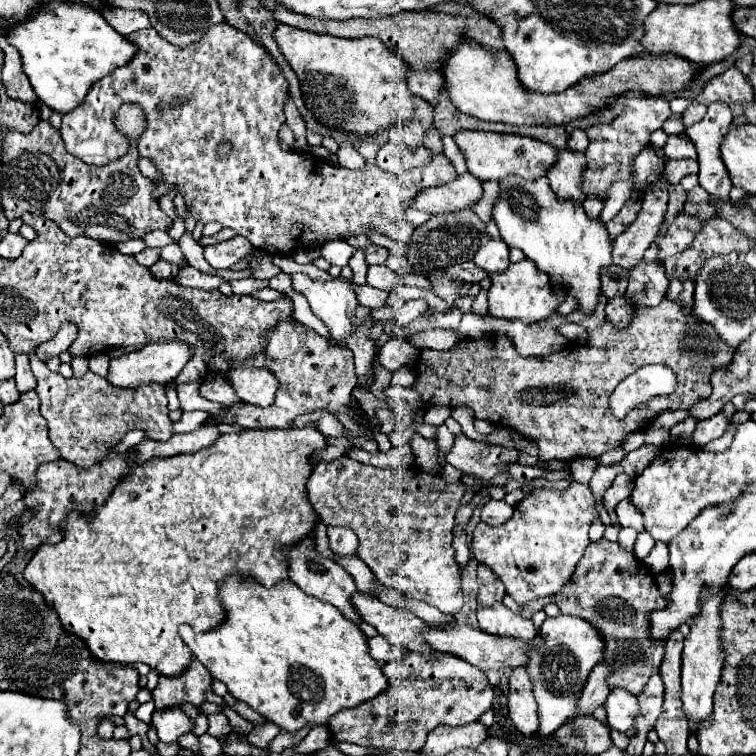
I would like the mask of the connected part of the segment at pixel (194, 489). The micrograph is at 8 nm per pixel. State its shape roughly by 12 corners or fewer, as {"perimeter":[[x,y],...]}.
{"perimeter":[[316,423],[148,461],[24,577],[96,661],[178,677],[220,581],[316,531]]}

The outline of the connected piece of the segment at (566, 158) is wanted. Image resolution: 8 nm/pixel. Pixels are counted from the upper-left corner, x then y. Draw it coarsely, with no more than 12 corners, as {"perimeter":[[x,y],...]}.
{"perimeter":[[558,151],[548,181],[560,201],[582,203],[586,157]]}

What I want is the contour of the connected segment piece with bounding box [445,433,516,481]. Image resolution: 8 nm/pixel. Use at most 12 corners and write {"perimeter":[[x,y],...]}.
{"perimeter":[[460,433],[445,458],[488,481],[516,461],[516,449]]}

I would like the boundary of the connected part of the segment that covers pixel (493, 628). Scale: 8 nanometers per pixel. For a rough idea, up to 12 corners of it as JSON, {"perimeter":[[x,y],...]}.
{"perimeter":[[506,605],[478,607],[484,633],[530,641],[538,633],[530,619]]}

